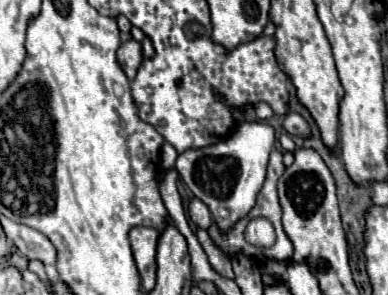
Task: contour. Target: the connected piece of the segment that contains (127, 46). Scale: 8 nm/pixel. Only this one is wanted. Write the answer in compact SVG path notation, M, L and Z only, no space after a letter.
M134 39L122 43L122 45L118 47L116 59L118 59L122 71L126 73L126 77L128 77L128 79L134 79L134 75L136 75L140 63L142 63L142 49L140 49L140 43L134 41Z

